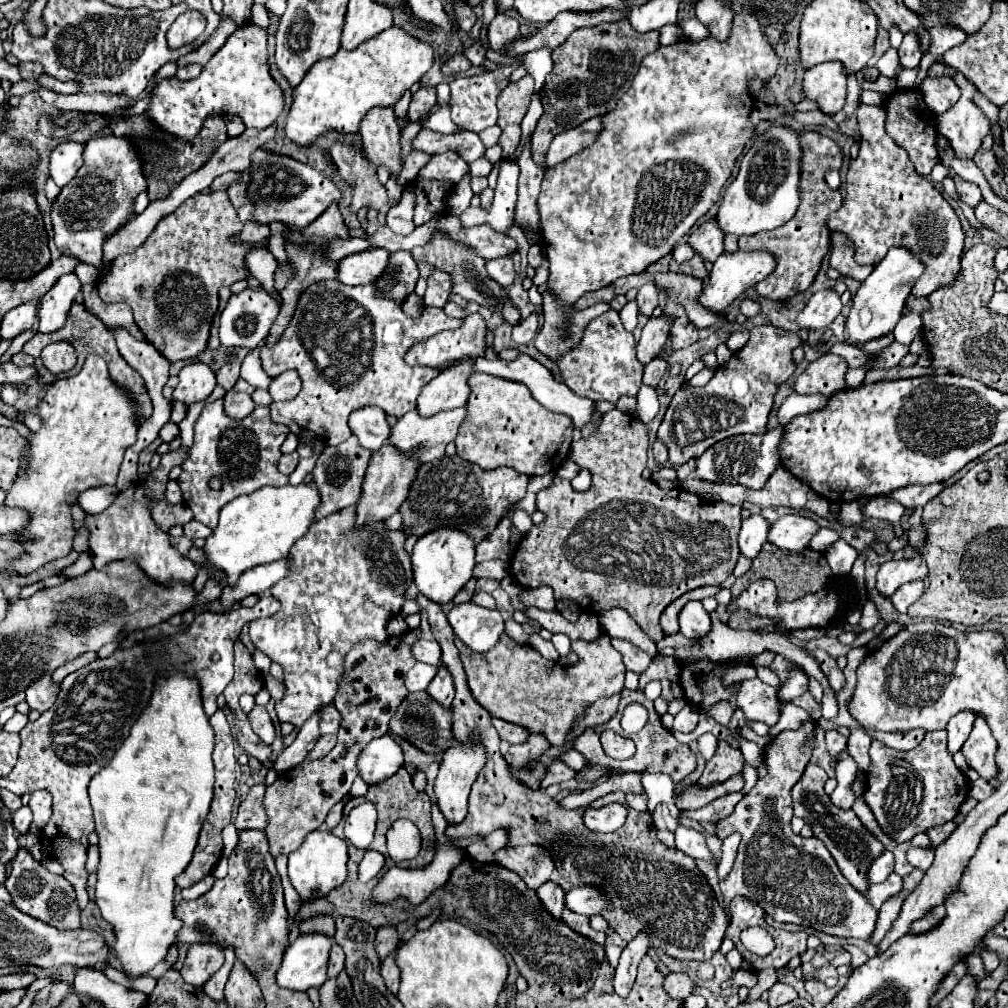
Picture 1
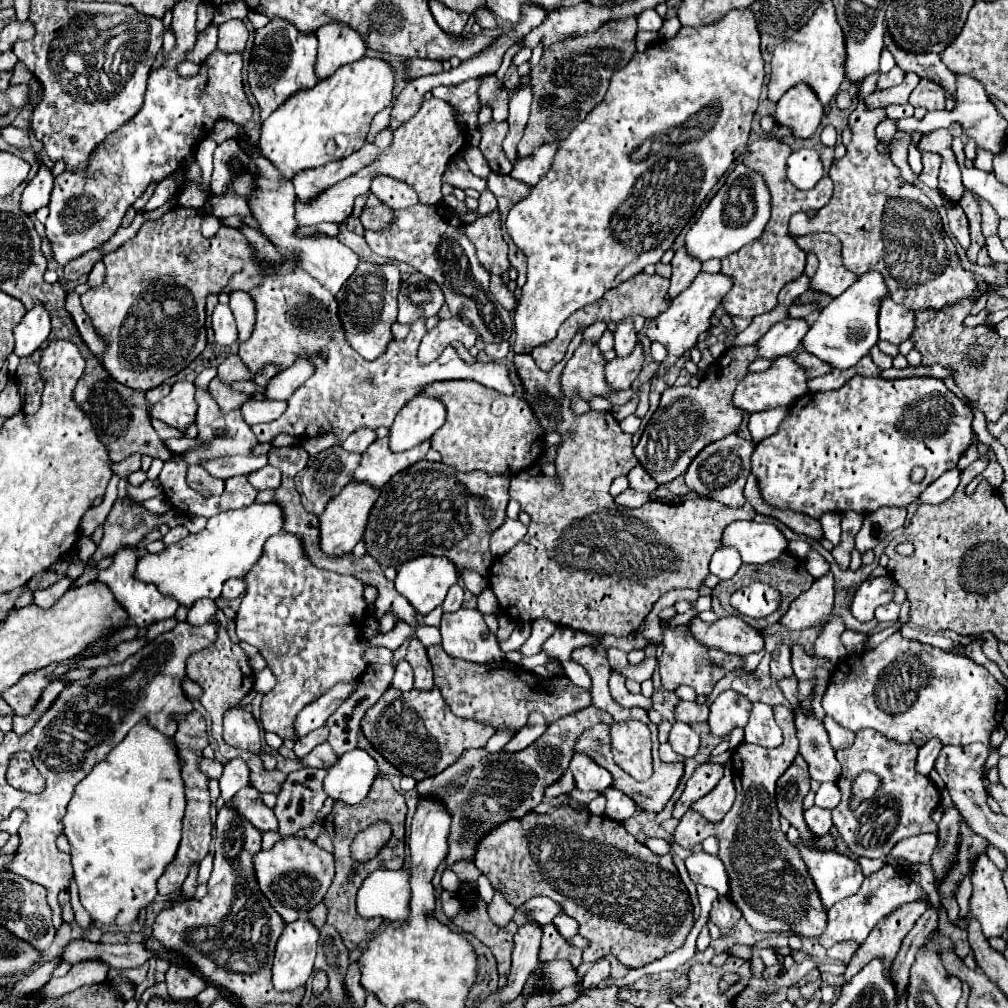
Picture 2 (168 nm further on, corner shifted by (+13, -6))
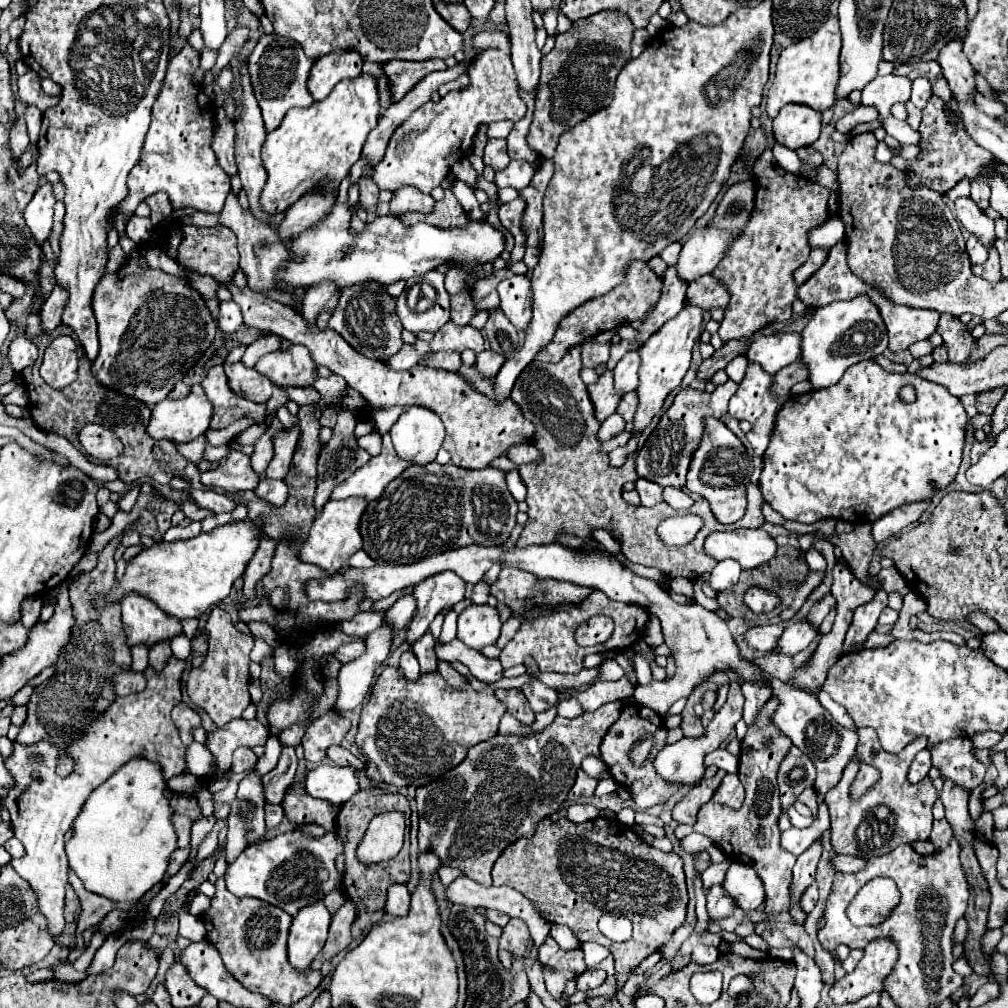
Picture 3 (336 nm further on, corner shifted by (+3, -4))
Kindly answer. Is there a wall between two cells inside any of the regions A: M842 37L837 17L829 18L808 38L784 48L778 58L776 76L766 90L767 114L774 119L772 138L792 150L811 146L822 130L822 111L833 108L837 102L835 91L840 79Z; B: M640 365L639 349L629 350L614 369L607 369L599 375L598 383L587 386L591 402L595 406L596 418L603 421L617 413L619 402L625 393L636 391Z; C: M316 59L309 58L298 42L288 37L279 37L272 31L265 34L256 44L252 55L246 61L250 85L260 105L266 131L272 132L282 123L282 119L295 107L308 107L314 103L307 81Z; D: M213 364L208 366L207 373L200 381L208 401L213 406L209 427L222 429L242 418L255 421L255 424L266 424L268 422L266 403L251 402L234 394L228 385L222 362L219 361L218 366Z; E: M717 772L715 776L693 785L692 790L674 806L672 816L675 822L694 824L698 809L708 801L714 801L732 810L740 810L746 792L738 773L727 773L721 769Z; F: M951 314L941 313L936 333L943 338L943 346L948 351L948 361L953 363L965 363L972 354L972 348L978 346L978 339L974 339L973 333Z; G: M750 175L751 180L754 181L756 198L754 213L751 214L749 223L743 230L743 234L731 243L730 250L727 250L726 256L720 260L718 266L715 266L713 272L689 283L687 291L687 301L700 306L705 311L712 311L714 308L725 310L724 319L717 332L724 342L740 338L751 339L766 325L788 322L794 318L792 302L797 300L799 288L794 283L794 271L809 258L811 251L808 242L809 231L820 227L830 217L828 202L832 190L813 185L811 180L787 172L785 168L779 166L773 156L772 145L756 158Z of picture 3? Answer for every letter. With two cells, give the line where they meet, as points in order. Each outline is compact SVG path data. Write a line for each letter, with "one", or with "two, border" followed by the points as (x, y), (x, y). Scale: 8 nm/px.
A: two, border (821, 112), (808, 105), (791, 102), (786, 104), (773, 118)
B: two, border (613, 369), (614, 387), (619, 392), (624, 393)
C: one
D: one
E: two, border (727, 773), (713, 792), (712, 800)
F: one
G: two, border (711, 273), (723, 281), (729, 292), (729, 304), (725, 311)

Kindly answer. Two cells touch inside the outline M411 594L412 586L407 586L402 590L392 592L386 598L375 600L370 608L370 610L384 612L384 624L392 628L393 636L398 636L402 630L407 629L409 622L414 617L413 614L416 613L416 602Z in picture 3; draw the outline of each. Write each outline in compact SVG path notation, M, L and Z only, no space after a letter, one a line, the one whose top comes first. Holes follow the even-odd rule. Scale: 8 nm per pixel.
M412 586L402 588L402 590L396 590L396 592L392 592L390 596L386 596L386 598L382 598L380 600L375 600L373 602L373 605L371 606L370 610L376 610L378 612L384 612L384 614L389 611L390 606L398 600L398 598L401 598L402 596L409 596L412 594Z
M411 595L402 596L385 613L384 624L388 624L388 627L392 628L393 636L398 636L402 630L407 629L416 610L415 599Z

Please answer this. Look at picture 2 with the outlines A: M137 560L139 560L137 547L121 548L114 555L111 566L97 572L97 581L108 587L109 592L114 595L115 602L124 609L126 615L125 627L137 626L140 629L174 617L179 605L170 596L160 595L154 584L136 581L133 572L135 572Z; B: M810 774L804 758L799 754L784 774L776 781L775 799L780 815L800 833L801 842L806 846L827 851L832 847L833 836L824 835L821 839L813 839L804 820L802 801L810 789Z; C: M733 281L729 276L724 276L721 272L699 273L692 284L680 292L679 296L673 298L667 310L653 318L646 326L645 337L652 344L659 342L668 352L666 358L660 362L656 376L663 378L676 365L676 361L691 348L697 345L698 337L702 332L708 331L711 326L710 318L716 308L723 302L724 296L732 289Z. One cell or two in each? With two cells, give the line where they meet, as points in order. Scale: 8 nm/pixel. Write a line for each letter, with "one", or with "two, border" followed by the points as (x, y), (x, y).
A: one
B: one
C: one

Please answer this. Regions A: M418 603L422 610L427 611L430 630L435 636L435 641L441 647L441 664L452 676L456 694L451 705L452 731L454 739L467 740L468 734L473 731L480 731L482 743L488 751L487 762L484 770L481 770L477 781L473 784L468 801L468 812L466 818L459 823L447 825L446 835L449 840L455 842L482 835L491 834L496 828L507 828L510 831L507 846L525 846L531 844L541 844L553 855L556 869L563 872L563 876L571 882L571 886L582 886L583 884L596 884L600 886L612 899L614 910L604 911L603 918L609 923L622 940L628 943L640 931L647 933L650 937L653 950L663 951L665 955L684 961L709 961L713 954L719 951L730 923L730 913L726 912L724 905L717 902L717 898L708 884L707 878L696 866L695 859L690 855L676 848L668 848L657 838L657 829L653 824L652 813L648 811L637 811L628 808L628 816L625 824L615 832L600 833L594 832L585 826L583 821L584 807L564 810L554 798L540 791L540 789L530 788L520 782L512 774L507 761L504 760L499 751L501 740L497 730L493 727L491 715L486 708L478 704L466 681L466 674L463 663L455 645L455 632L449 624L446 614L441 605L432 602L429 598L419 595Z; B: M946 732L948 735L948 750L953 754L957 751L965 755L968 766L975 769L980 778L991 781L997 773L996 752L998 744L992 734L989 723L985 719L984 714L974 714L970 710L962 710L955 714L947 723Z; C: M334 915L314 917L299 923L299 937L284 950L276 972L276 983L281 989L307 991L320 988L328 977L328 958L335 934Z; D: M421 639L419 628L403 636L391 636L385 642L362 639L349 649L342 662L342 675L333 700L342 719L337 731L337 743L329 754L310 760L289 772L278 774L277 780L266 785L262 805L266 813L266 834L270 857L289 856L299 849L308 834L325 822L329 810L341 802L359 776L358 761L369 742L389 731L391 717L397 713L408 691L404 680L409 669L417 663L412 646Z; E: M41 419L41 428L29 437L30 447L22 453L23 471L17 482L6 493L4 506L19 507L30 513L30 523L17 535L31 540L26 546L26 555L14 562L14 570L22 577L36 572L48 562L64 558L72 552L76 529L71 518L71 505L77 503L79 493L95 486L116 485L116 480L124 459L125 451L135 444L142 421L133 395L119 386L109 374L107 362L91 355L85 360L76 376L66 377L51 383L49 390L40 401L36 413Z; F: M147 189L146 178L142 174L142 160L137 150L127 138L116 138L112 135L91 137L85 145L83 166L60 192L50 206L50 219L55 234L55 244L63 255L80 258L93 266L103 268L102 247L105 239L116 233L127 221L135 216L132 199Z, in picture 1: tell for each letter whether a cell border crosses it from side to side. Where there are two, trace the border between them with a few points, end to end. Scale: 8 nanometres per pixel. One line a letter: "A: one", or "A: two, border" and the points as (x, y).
A: one
B: two, border (976, 715), (968, 733), (960, 750)
C: two, border (300, 934), (302, 932), (323, 933), (332, 940)
D: one
E: one
F: one

